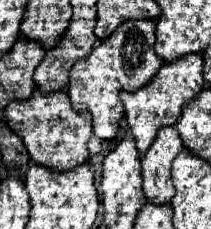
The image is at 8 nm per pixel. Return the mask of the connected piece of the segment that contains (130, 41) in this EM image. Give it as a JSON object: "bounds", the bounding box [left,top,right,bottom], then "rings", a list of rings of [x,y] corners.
{"bounds":[69,21,161,141],"rings":[[[127,21],[121,23],[119,29],[105,39],[101,45],[93,47],[91,55],[77,61],[71,69],[69,81],[69,99],[77,113],[87,111],[93,117],[93,133],[111,141],[119,133],[119,123],[123,119],[123,109],[119,101],[121,91],[139,91],[147,85],[159,71],[161,59],[153,51],[155,45],[155,21]]]}

